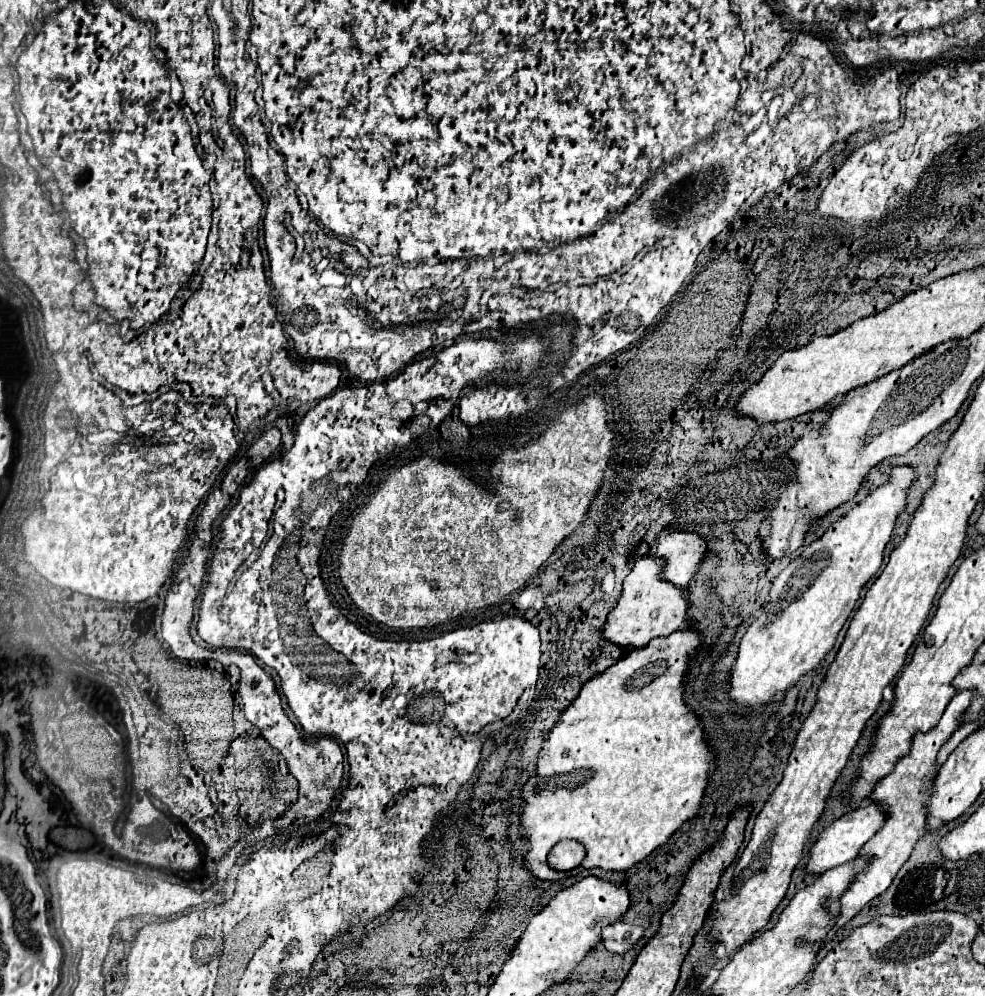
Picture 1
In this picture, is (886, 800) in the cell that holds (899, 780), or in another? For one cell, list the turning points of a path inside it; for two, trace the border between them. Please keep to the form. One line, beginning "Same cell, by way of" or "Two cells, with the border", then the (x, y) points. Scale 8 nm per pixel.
Same cell, by way of (894, 792)

